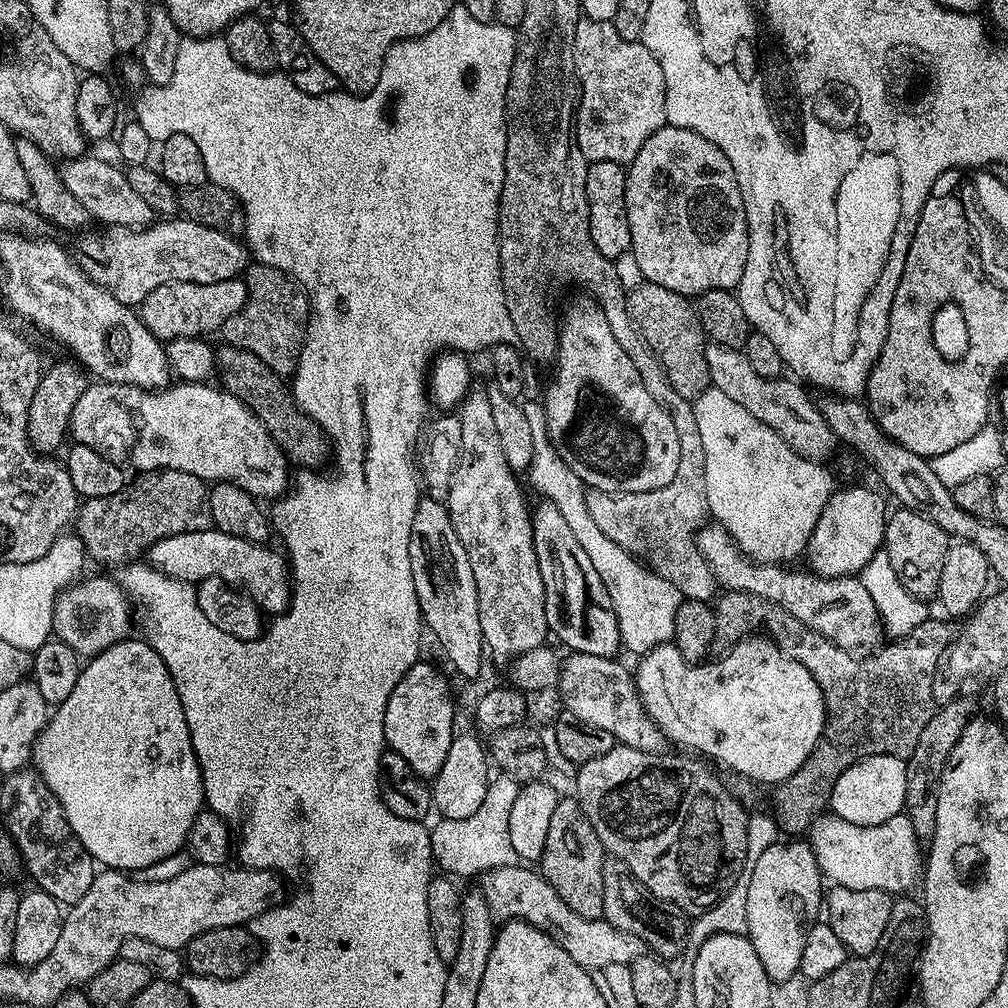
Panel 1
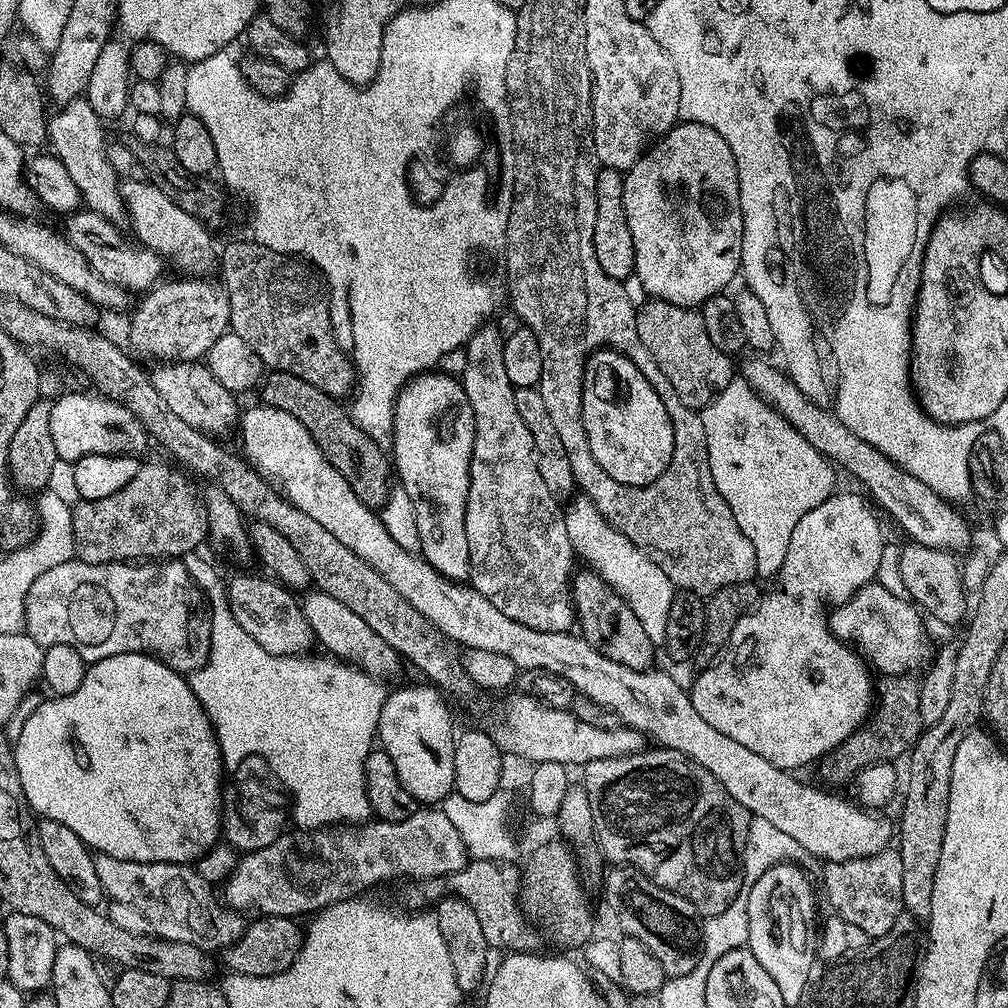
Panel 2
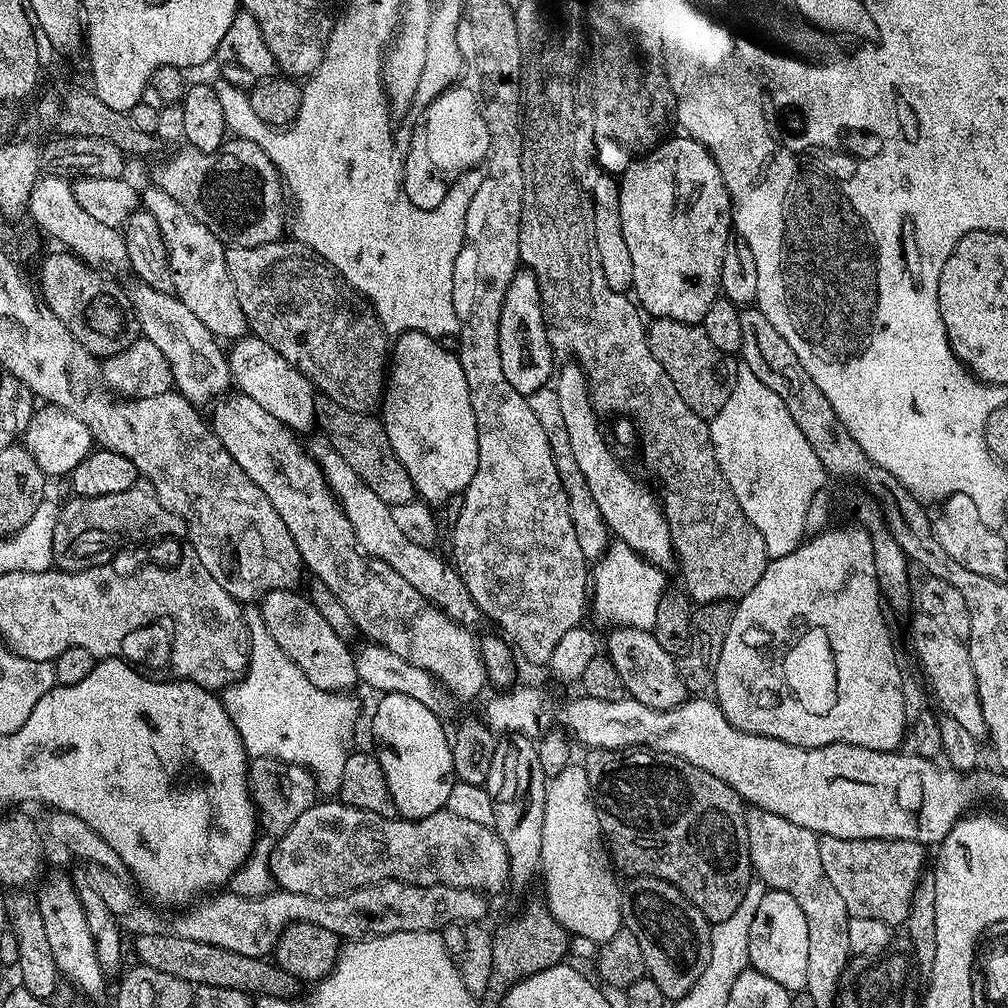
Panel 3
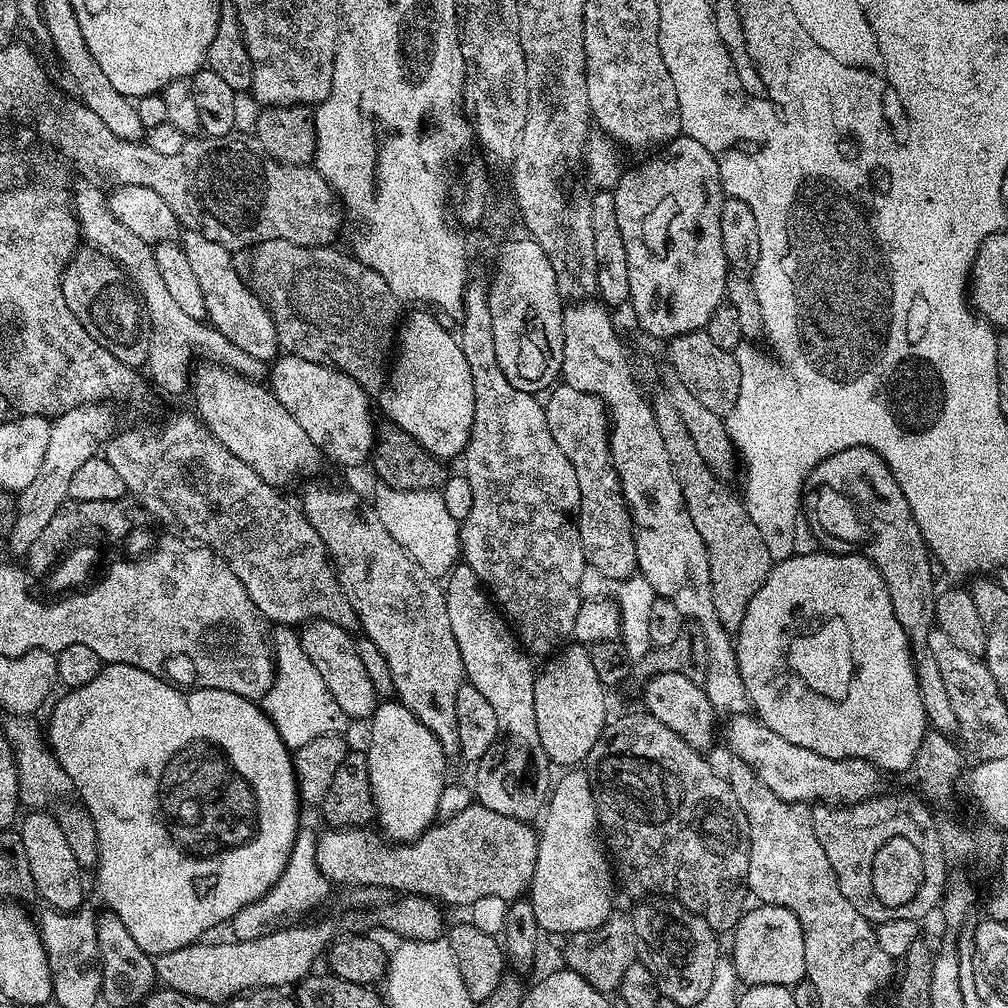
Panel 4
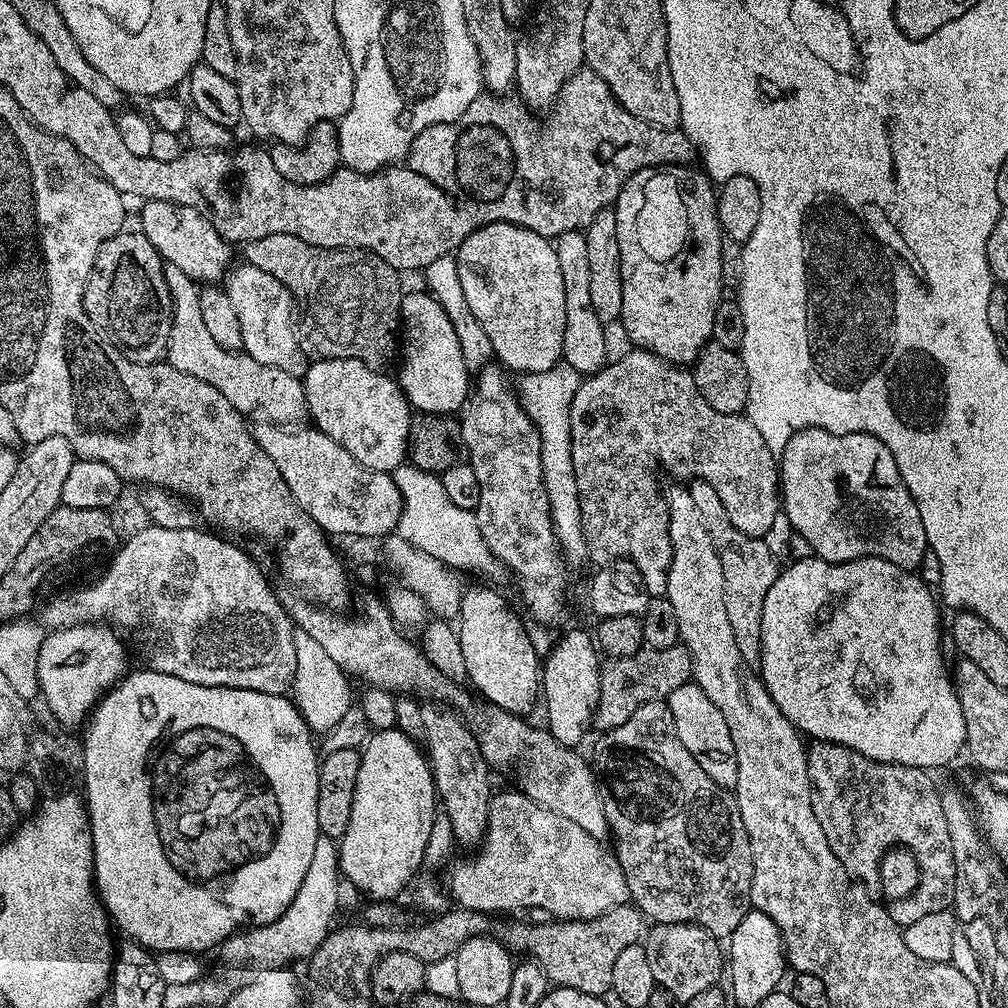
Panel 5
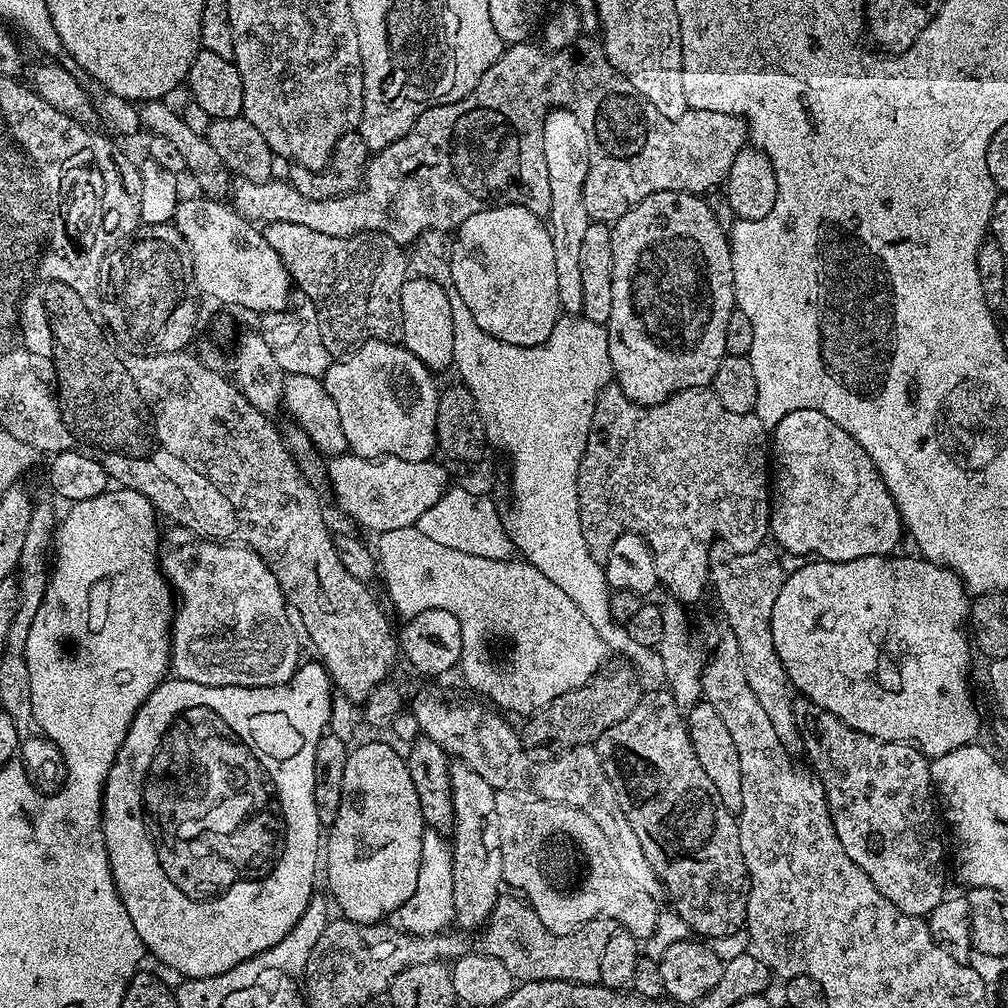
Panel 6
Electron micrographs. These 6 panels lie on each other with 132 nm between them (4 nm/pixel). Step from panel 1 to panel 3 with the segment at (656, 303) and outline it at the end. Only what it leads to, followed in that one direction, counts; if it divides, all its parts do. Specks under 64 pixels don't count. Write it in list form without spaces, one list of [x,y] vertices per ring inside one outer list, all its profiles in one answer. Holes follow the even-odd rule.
[[[656,318],[647,325],[647,329],[648,345],[654,358],[658,358],[658,362],[662,362],[662,370],[670,374],[670,382],[678,386],[678,394],[682,394],[686,406],[690,406],[690,410],[702,419],[711,421],[718,410],[726,406],[730,390],[734,390],[737,361],[729,353],[718,350],[718,346],[706,338],[703,323],[687,324],[670,318]]]

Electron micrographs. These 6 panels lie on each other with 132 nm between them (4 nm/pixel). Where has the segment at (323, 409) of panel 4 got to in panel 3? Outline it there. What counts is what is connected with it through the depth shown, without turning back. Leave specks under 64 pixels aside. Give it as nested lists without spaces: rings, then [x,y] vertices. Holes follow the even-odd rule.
[[[246,335],[231,345],[228,365],[232,371],[235,387],[243,395],[254,398],[254,402],[258,402],[258,406],[262,406],[266,414],[274,414],[274,418],[278,418],[287,428],[298,434],[304,434],[311,424],[313,427],[317,423],[318,396],[314,391],[314,384],[308,381],[311,379],[296,365],[286,362],[286,358],[282,358],[282,354],[274,350],[274,346],[262,342],[254,335]]]

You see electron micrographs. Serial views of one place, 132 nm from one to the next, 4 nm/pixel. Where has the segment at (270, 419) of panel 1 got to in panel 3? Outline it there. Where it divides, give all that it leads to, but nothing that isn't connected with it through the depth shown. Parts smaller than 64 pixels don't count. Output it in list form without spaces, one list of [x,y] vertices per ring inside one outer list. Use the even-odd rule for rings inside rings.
[[[321,399],[316,405],[318,428],[324,431],[323,439],[335,448],[346,462],[354,469],[354,474],[382,498],[382,502],[390,505],[410,504],[417,499],[416,486],[406,466],[398,460],[394,446],[390,446],[390,438],[386,438],[383,419],[366,412],[355,412],[338,406],[332,400]]]

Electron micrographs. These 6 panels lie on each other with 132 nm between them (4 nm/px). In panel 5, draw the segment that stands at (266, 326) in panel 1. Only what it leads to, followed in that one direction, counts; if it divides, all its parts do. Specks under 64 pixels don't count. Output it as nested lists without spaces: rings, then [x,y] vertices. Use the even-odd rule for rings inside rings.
[[[266,234],[266,238],[251,240],[249,244],[243,245],[242,252],[244,252],[243,259],[247,263],[258,266],[258,270],[266,270],[266,274],[274,274],[274,278],[278,278],[282,286],[289,288],[299,303],[300,300],[304,303],[302,343],[309,357],[318,360],[354,358],[375,362],[380,366],[388,366],[384,364],[390,363],[395,356],[397,359],[398,333],[402,328],[400,318],[402,276],[381,256],[376,256],[362,248],[310,246],[310,242],[302,242],[302,238],[294,238],[290,234]]]

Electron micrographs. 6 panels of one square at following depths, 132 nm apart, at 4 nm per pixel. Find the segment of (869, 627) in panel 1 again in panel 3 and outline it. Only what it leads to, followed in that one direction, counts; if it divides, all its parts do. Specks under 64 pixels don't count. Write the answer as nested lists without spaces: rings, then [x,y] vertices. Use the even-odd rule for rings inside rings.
[[[916,614],[912,620],[912,648],[920,659],[920,668],[932,687],[938,703],[944,707],[943,711],[954,718],[970,736],[977,740],[987,737],[988,727],[982,716],[982,706],[977,696],[977,679],[974,668],[970,663],[970,654],[965,641],[954,638],[950,630],[946,630],[934,618],[923,614]]]

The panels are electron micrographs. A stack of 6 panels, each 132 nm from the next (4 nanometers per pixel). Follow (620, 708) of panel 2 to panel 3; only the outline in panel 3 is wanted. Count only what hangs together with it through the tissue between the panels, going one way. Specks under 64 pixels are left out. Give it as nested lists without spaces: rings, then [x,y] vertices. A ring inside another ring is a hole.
[[[319,443],[311,445],[311,455],[319,462],[346,518],[350,518],[356,543],[361,549],[369,556],[376,556],[394,570],[398,570],[398,574],[402,574],[402,578],[406,578],[406,582],[410,582],[410,586],[414,586],[418,594],[425,596],[431,604],[438,605],[452,620],[457,620],[465,626],[475,626],[474,624],[482,620],[480,608],[474,598],[470,598],[470,590],[466,590],[466,582],[462,582],[455,567],[447,559],[444,561],[438,553],[431,552],[428,549],[431,547],[406,538],[406,534],[398,530],[398,522],[394,522],[393,505],[382,502],[382,498],[378,498],[378,494],[374,494],[374,490],[370,490],[370,486],[366,486],[366,482],[362,482],[358,474],[354,474],[350,462],[346,462],[346,458],[342,458],[342,454],[338,454],[331,444]]]

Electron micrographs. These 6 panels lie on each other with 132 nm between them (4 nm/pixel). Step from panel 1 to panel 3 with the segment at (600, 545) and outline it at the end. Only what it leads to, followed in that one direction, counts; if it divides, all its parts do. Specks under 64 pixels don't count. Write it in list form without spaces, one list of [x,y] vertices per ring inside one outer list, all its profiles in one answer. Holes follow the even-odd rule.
[[[612,542],[608,545],[607,552],[595,561],[590,572],[590,604],[596,607],[596,612],[604,620],[609,620],[609,625],[621,628],[637,628],[651,632],[654,626],[654,618],[658,615],[658,602],[662,598],[666,581],[665,573],[655,568],[649,560],[643,560],[641,556],[630,546],[619,542]]]

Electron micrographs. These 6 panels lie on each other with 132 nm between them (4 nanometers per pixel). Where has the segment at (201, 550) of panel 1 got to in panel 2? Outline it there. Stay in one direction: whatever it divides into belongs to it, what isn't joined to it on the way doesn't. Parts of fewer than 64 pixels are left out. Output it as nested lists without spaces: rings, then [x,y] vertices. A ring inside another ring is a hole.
[[[319,590],[309,591],[308,594],[309,596],[302,600],[304,617],[306,622],[310,622],[315,643],[321,644],[324,647],[321,649],[325,653],[342,660],[355,662],[373,678],[399,674],[402,657],[382,638],[378,638],[378,634],[374,630],[370,630],[370,626],[366,626],[366,622],[362,622],[362,618],[358,618],[358,614],[354,614],[354,610],[350,610],[350,606],[342,606],[342,602],[338,602],[338,598],[330,598],[330,594]]]

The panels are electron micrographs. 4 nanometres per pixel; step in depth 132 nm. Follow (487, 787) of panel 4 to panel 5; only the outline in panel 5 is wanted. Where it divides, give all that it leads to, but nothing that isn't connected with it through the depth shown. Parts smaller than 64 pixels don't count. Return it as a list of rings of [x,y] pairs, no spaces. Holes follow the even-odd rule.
[[[465,587],[460,603],[458,635],[462,646],[462,659],[466,661],[468,680],[488,699],[485,701],[491,707],[512,712],[515,716],[523,717],[528,714],[526,712],[531,710],[532,703],[538,700],[542,662],[532,645],[529,629],[524,629],[524,624],[516,617],[515,610],[508,608],[507,598],[492,588]]]

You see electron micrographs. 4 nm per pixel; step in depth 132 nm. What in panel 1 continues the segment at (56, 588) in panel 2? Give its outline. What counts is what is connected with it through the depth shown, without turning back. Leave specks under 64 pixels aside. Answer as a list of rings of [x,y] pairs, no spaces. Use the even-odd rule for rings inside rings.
[[[92,576],[89,580],[83,580],[69,584],[57,596],[52,631],[55,639],[70,646],[81,657],[91,658],[119,640],[129,639],[131,632],[128,631],[134,628],[134,612],[129,596],[115,579]]]

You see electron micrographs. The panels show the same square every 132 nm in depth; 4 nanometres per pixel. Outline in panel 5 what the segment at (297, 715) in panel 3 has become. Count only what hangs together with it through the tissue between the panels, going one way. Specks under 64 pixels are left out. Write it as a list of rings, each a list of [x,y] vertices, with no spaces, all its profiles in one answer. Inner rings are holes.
[[[294,631],[294,654],[296,673],[290,689],[291,699],[313,733],[323,734],[342,719],[348,708],[353,707],[354,692],[352,696],[352,688],[348,685],[350,677],[334,658],[330,658],[330,654],[326,654],[326,650],[322,650],[322,646],[318,646],[318,642],[314,642],[314,638],[310,638],[310,634]]]

